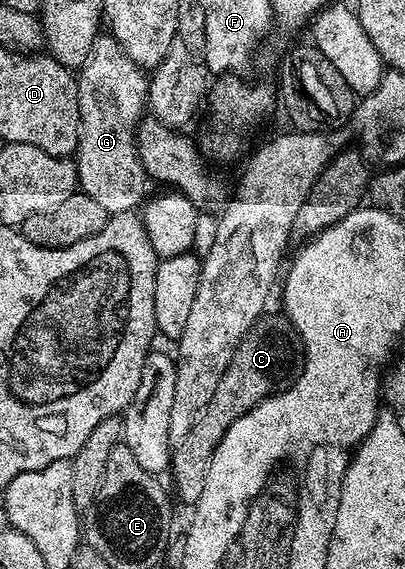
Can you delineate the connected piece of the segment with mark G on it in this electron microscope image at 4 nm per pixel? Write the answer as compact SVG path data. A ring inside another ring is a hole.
M101 35L93 44L89 60L81 66L76 78L81 134L77 144L75 164L80 192L91 195L91 199L96 199L111 215L132 213L138 208L136 205L144 199L145 184L147 184L145 169L141 166L140 155L137 154L135 130L147 109L149 77L146 70L136 65L127 55L127 51L119 47L119 43L113 36Z

